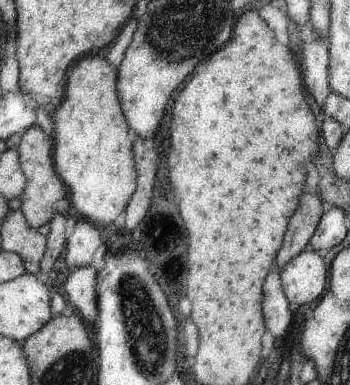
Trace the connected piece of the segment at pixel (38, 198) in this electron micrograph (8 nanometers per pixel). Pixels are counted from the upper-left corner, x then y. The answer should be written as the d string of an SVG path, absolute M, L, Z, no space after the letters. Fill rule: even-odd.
M34 125L24 131L19 150L20 167L26 177L26 189L19 197L20 211L27 217L28 223L38 229L40 225L51 221L54 203L66 195L66 185L55 169L55 137L45 135L42 127Z

